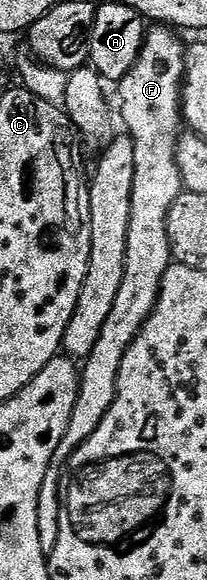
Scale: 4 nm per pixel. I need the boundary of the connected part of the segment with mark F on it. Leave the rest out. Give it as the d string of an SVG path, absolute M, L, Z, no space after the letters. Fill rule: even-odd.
M150 26L135 65L119 84L124 130L135 145L135 181L131 195L131 221L127 227L127 261L123 269L123 285L119 285L115 305L111 305L111 313L99 333L99 341L95 341L95 349L91 349L83 361L82 367L85 368L80 368L77 400L67 433L63 441L59 441L59 449L55 449L55 457L51 457L51 465L39 489L39 545L47 553L53 551L59 541L63 472L73 452L93 439L95 429L99 429L107 417L117 396L123 357L127 357L127 351L151 317L159 301L163 277L174 262L167 217L171 213L171 205L175 205L185 190L183 177L179 173L177 143L183 134L182 86L185 82L187 48L177 35L180 34L168 26Z

